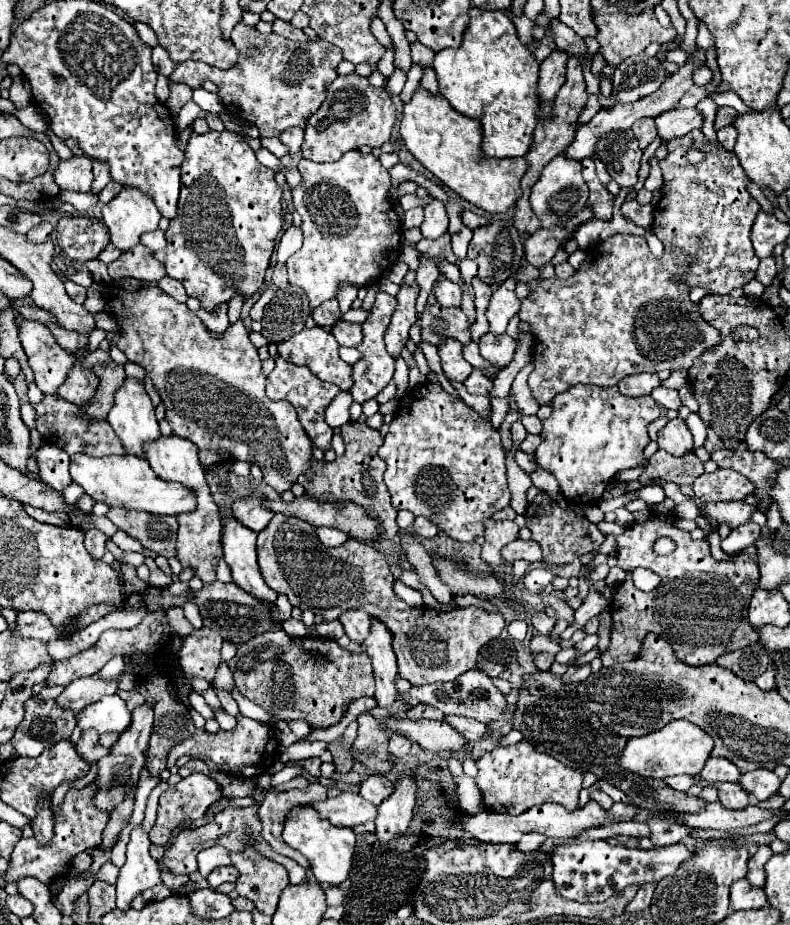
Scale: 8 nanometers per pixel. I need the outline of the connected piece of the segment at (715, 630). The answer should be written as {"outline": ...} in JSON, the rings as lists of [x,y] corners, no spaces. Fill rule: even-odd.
{"outline":[[[655,516],[645,524],[633,524],[625,528],[623,534],[617,536],[617,558],[619,558],[619,568],[627,570],[627,578],[615,588],[613,592],[613,602],[611,602],[611,618],[613,618],[613,630],[611,630],[611,644],[607,652],[602,655],[604,667],[611,667],[619,662],[627,662],[639,654],[641,640],[647,632],[655,632],[667,642],[671,642],[677,658],[689,666],[703,666],[703,664],[713,664],[719,656],[731,654],[735,650],[741,650],[745,646],[751,646],[757,642],[757,632],[755,628],[747,622],[747,606],[753,590],[757,588],[759,582],[759,568],[757,568],[757,550],[755,546],[743,550],[735,560],[731,562],[717,562],[711,556],[709,542],[707,540],[691,540],[689,532],[677,530],[673,516]],[[669,536],[675,542],[675,552],[667,556],[659,556],[651,550],[651,544],[661,538]],[[633,566],[645,566],[659,574],[663,580],[653,592],[641,592],[635,588],[629,570]]]}

